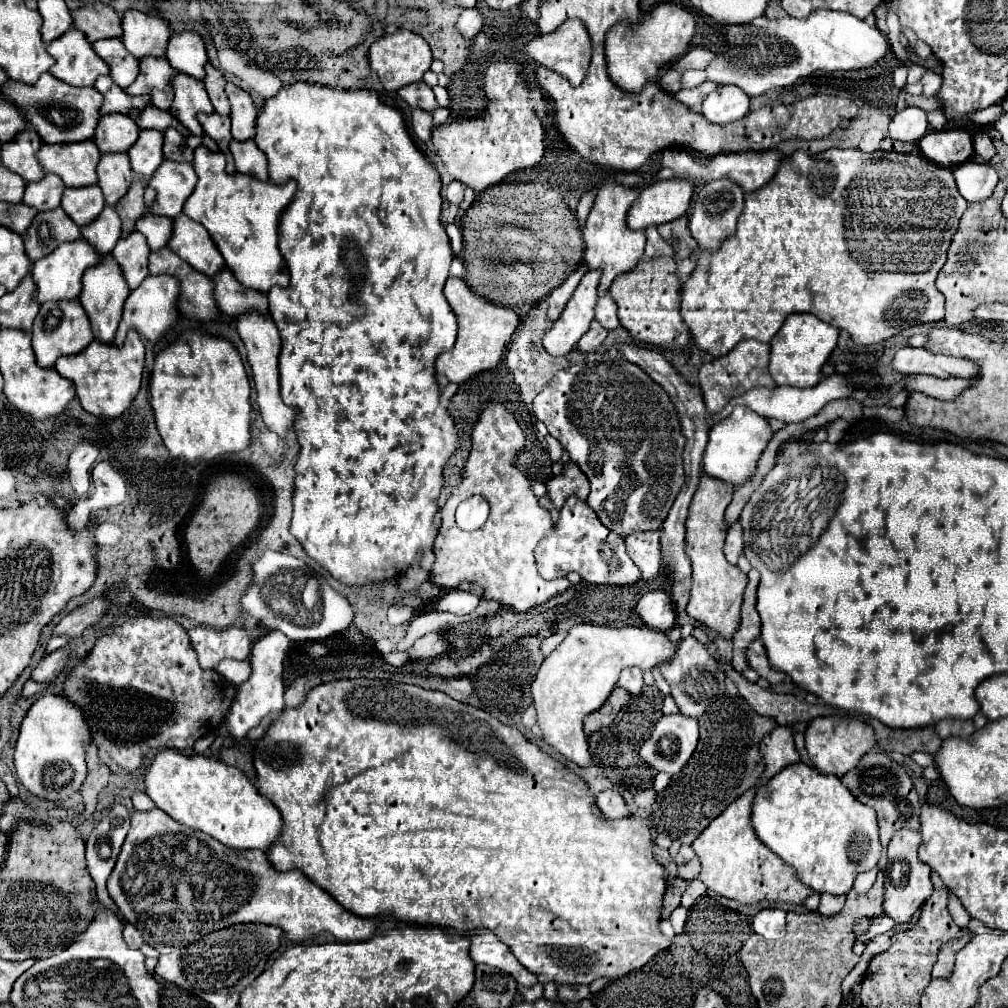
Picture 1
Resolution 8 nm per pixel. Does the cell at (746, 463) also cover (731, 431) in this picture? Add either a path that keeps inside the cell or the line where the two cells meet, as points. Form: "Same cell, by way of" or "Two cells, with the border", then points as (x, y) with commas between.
Same cell, by way of (740, 460)

